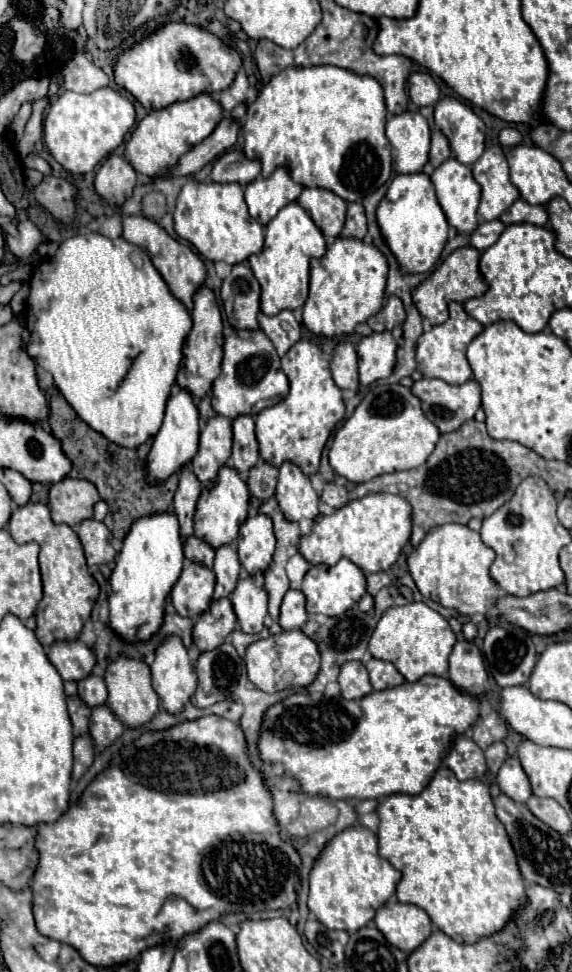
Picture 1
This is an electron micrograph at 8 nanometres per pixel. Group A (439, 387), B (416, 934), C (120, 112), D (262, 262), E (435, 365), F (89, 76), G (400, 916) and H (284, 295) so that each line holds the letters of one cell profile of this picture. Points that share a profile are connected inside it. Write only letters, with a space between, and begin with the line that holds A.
A
B G
C
D H
E
F

